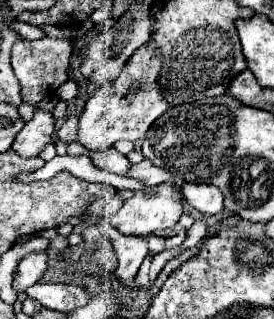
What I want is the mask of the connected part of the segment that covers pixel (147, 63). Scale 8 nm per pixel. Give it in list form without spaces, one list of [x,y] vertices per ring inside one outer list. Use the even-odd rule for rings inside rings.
[[[149,42],[141,46],[123,68],[123,74],[109,88],[99,88],[87,100],[85,110],[79,118],[77,142],[81,142],[89,150],[107,150],[117,140],[145,138],[149,126],[169,108],[157,84],[159,68],[161,58],[155,54],[155,44]]]

